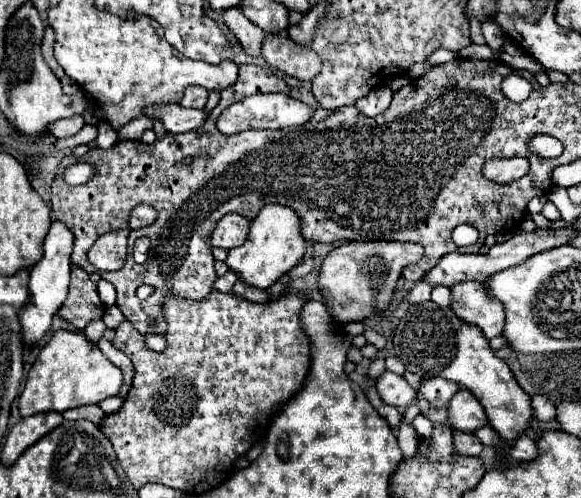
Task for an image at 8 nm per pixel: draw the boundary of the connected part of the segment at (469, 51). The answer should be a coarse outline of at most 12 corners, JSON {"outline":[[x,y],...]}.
{"outline":[[468,45],[458,51],[462,59],[494,59],[486,45]]}

